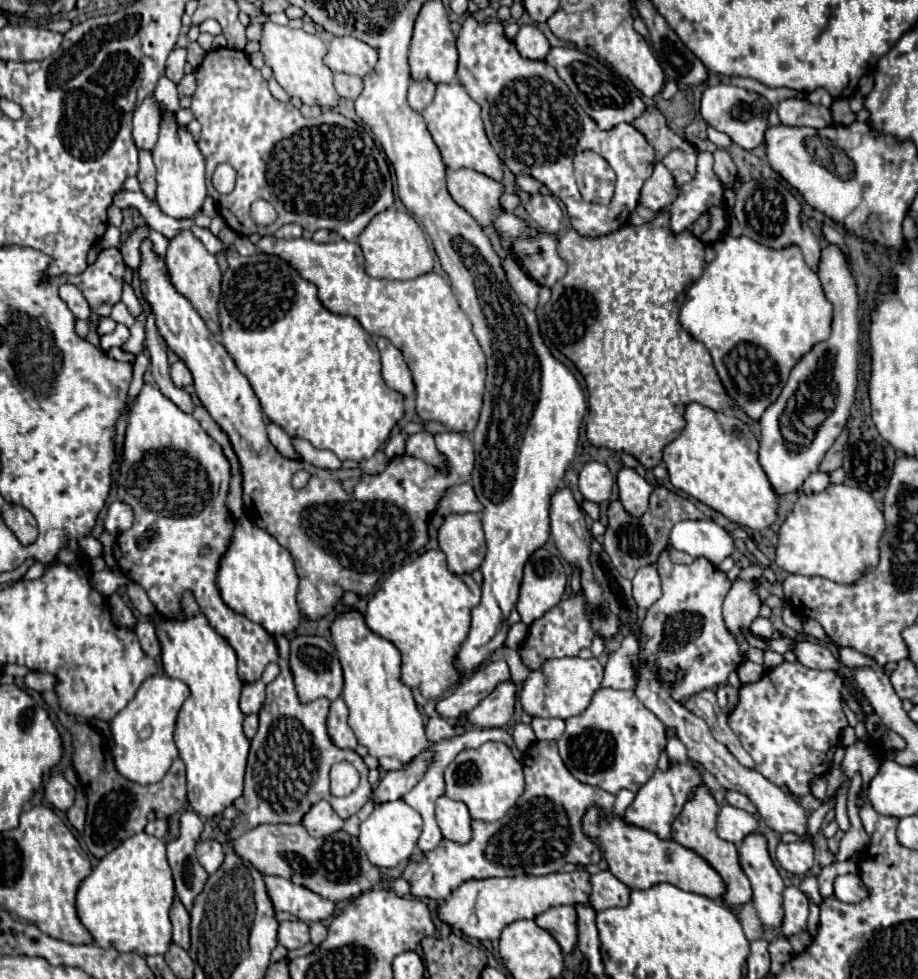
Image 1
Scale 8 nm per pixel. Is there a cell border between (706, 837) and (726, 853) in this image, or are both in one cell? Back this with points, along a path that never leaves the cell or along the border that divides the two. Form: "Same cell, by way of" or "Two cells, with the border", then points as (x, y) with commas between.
Same cell, by way of (718, 843)

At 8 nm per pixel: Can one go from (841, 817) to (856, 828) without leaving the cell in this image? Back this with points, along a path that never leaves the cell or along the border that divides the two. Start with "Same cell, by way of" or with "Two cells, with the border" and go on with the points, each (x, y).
Two cells, with the border (845, 831), (848, 831), (848, 828), (850, 828), (849, 816), (847, 813), (847, 791), (850, 787), (851, 780)

